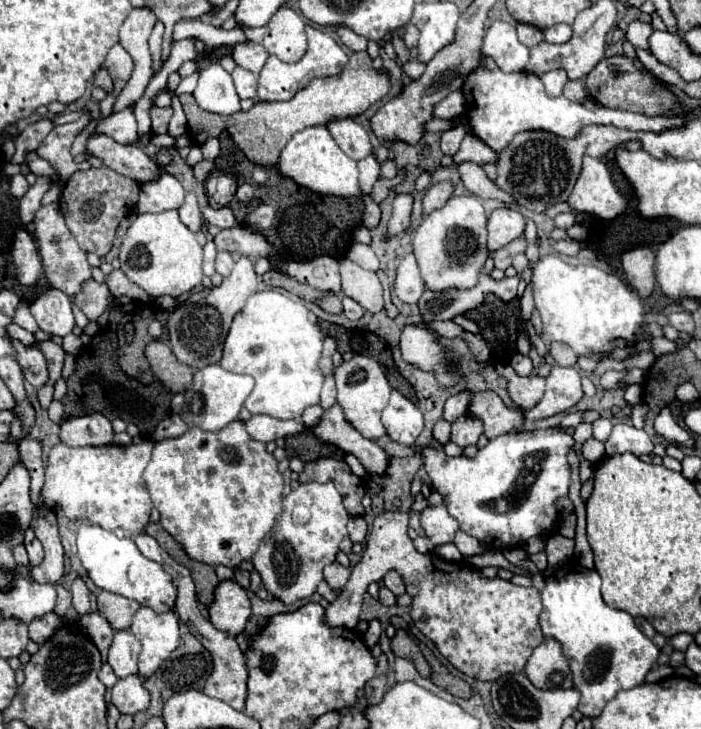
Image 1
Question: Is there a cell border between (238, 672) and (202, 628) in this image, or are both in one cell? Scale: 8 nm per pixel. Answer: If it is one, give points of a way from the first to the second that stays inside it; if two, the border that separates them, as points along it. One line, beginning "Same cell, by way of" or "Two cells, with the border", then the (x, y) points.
Same cell, by way of (216, 642)

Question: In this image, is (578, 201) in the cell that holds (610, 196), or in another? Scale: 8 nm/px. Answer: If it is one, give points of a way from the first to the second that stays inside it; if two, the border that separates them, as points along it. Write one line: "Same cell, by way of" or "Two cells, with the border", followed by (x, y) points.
Same cell, by way of (580, 204)

